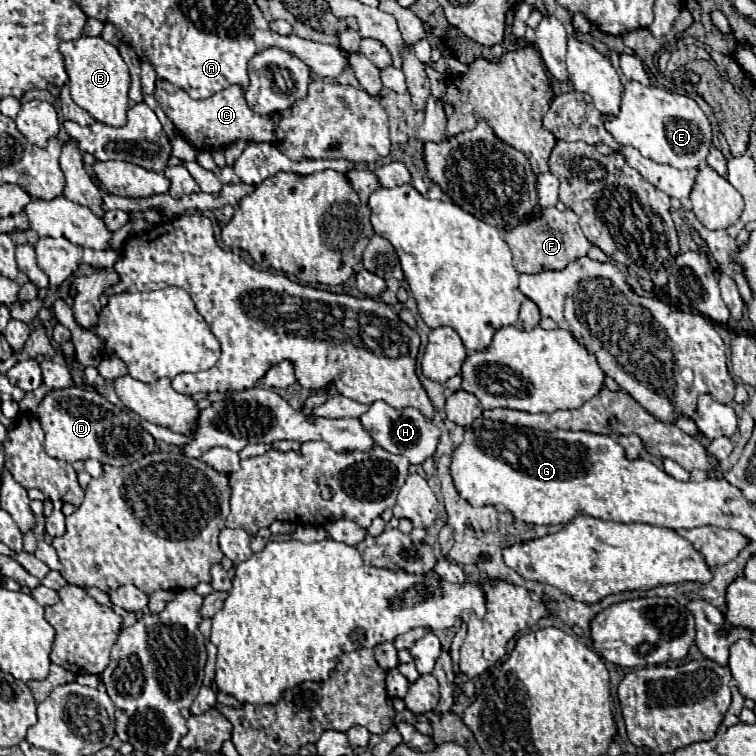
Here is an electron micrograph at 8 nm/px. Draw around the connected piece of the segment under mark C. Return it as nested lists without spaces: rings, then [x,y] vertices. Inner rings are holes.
[[[164,79],[156,81],[154,97],[160,103],[166,117],[174,123],[176,131],[198,151],[216,151],[226,149],[234,141],[248,141],[248,143],[272,143],[274,141],[274,121],[270,115],[258,115],[254,109],[248,107],[244,99],[244,89],[238,85],[230,85],[208,99],[194,101],[186,91],[166,83]]]

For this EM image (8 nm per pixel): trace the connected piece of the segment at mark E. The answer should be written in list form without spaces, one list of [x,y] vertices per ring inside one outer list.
[[[628,81],[624,85],[620,113],[606,121],[604,127],[616,143],[634,147],[644,157],[676,169],[698,169],[706,161],[712,143],[710,121],[692,97],[670,93],[652,85],[646,87],[638,81]]]

